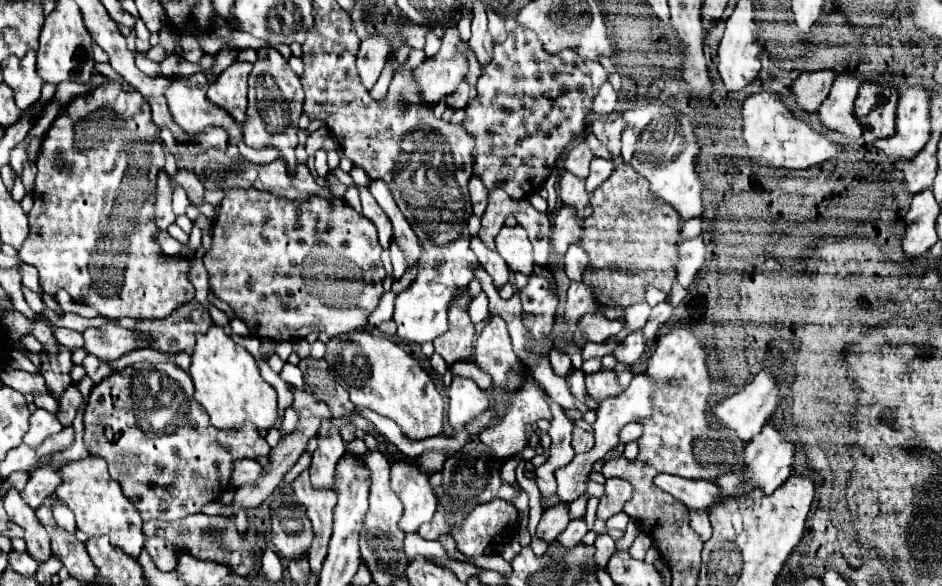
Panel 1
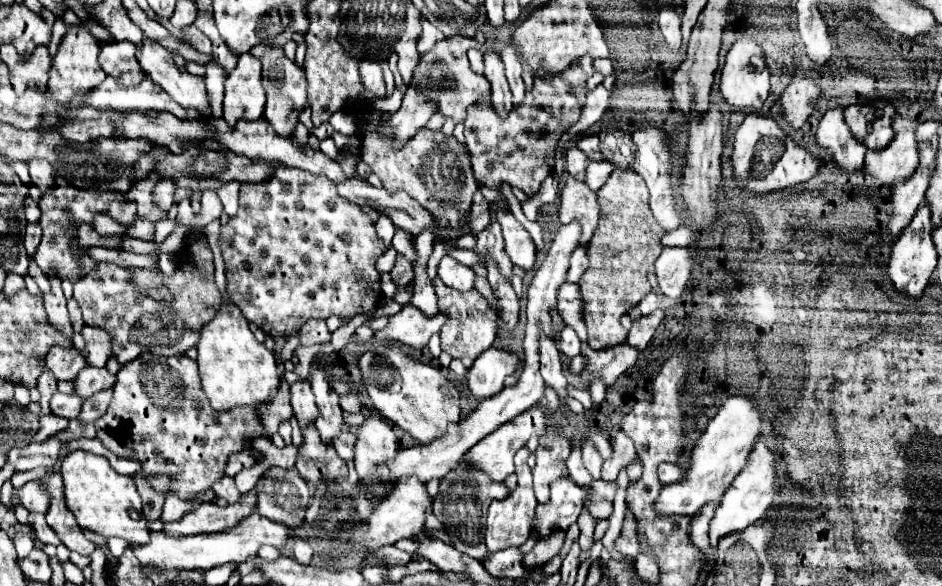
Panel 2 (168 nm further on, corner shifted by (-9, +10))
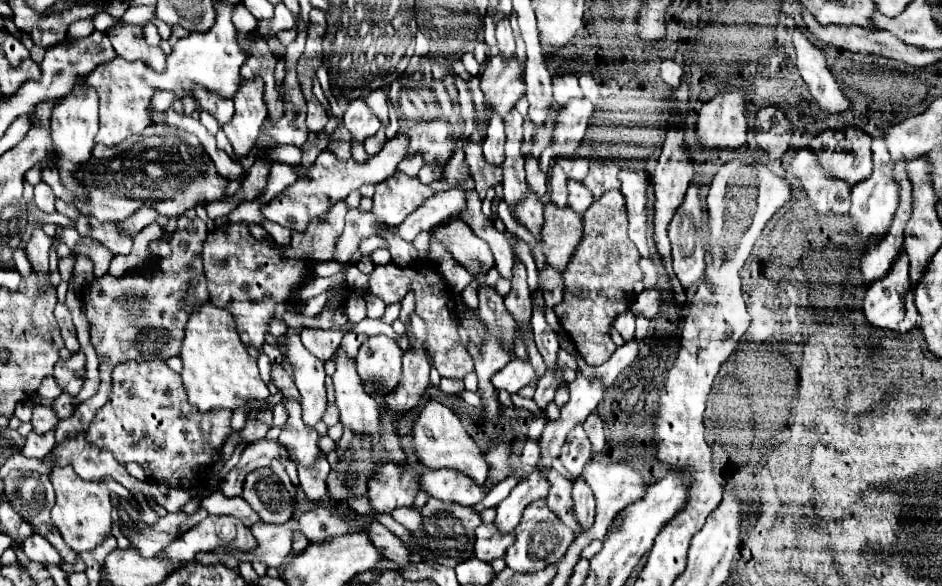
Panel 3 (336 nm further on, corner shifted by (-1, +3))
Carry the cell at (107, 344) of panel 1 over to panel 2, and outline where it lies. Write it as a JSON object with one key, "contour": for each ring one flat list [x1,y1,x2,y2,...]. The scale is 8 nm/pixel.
{"contour":[[89,325,83,327,81,335,85,339,85,347,83,347,81,355,85,357,87,365,103,367,107,363,107,359,111,357,111,337,107,337,107,333,103,333,103,329,89,327]]}

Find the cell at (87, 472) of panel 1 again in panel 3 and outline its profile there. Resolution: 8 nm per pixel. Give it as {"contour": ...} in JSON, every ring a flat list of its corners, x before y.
{"contour":[[55,468,51,472,51,482,55,488,55,506,51,508,51,522,59,528,67,546,77,552,93,550,111,536,111,500,109,490,99,482,87,482,79,478,71,468]]}

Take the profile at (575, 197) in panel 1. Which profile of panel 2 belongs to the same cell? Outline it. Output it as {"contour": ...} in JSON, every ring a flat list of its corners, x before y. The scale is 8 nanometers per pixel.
{"contour":[[569,177,559,197,559,221,563,225,577,221,581,225,579,245,585,247,597,227,597,219,599,219,599,205,595,193,587,189,587,183]]}

